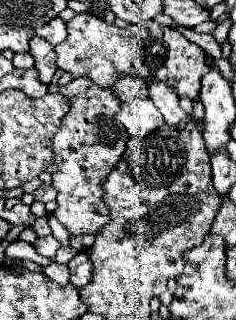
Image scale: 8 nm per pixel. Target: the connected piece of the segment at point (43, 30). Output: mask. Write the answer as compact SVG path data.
M54 17L50 23L38 27L38 29L36 29L36 35L44 37L50 45L58 45L58 43L64 41L66 35L68 35L68 33L66 33L66 23L64 23L60 17Z

